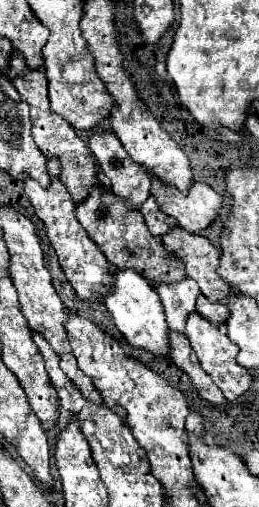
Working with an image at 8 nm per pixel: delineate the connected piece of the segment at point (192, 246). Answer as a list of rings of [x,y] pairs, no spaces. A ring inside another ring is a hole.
[[[174,227],[168,235],[162,237],[162,243],[172,255],[176,255],[184,263],[188,277],[198,283],[200,291],[206,293],[208,301],[222,303],[232,293],[232,289],[218,277],[216,271],[220,265],[220,251],[206,237],[192,235],[182,227]]]

